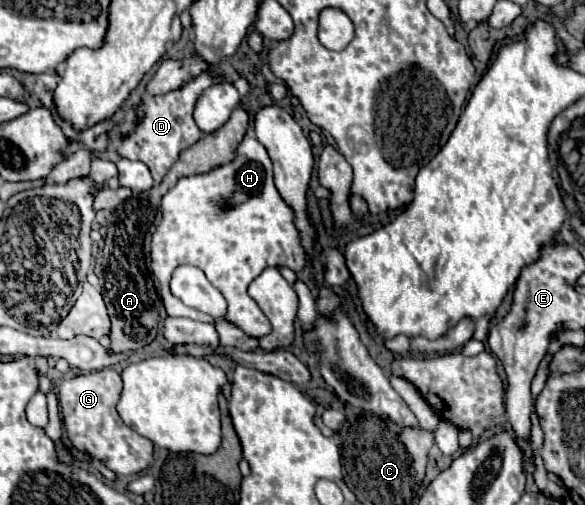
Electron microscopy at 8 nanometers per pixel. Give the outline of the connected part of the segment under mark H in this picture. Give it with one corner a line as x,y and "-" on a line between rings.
245,136
243,142
237,148
237,158
225,166
219,166
207,174
193,174
179,178
179,182
163,196
161,200
161,224
151,236
151,272
161,284
161,298
163,306
169,316
187,316
191,320
209,322
215,320
209,314
201,314
195,308
183,306
183,302
169,292
169,280
171,272
181,264
197,266
205,272
207,280
219,288
219,292
227,300
227,312
225,320
241,328
251,338
261,338
271,332
271,324
265,318
265,314
259,310
255,300
247,294
247,286
269,266
279,268
287,266
295,274
299,274
305,266
305,252
299,244
295,224
293,224
293,212
287,208
283,198
279,196
275,184
273,184
273,166
269,160
267,150
257,142
253,136

